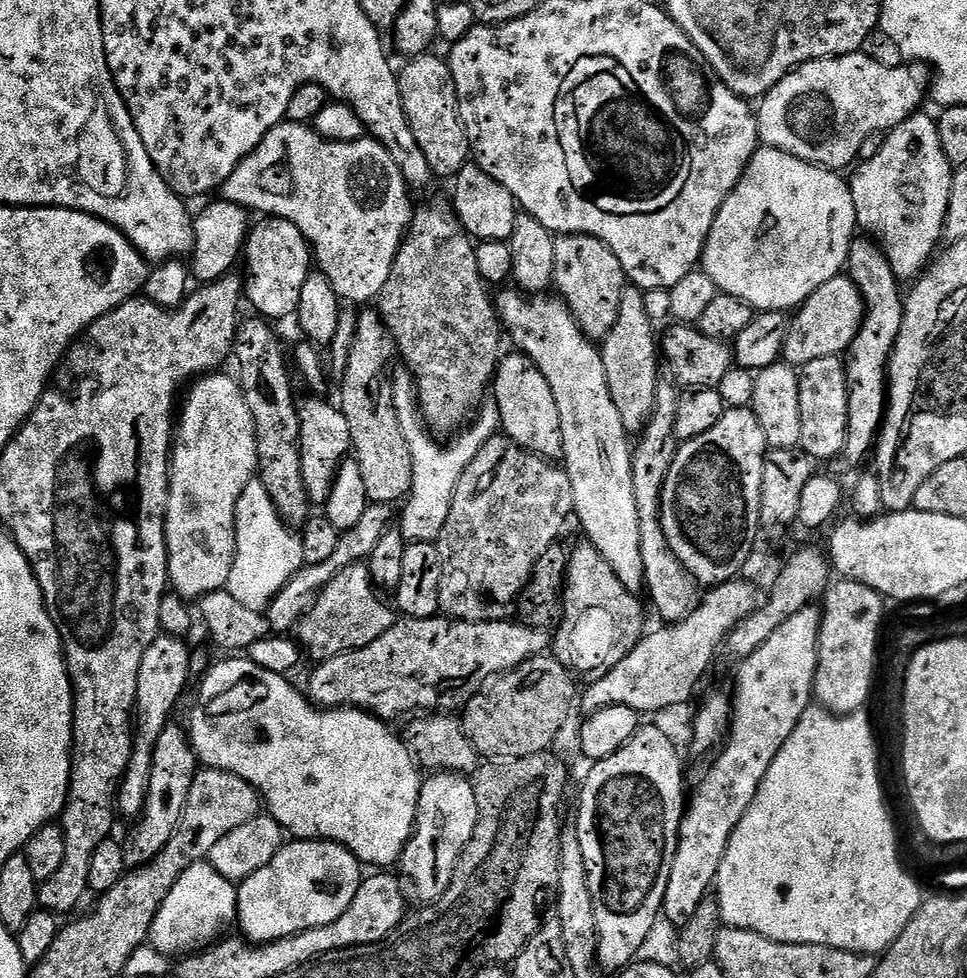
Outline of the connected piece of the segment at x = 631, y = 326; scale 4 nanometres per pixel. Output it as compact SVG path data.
M635 286L625 287L622 302L618 302L618 320L614 330L606 334L599 345L602 366L606 366L606 386L610 386L610 398L618 406L618 414L623 428L630 436L639 435L648 425L654 410L656 386L662 374L658 372L658 332L652 329L652 320L648 317L648 304L645 293Z

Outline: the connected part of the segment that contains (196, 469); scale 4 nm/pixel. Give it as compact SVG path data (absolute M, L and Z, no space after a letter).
M205 374L199 377L187 389L187 391L189 390L188 397L185 400L183 397L182 407L178 412L178 443L172 450L170 457L170 479L166 484L168 512L164 515L164 537L166 538L166 546L168 547L168 579L175 594L183 597L188 602L193 602L196 599L196 601L199 601L201 598L209 596L212 592L221 591L230 578L232 565L236 562L236 504L239 502L239 496L247 484L257 475L260 467L260 455L258 454L258 442L256 441L256 423L254 422L254 414L250 412L250 406L244 397L244 389L235 375L220 375Z

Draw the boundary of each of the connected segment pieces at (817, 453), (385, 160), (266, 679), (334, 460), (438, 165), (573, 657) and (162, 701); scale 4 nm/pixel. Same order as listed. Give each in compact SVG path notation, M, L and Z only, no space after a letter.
M839 356L818 358L814 362L803 365L799 369L800 409L802 410L802 438L800 448L810 454L816 461L832 460L844 451L844 443L848 437L848 379L844 373L845 361Z
M282 122L274 130L270 130L262 143L239 163L234 173L230 174L230 178L220 189L221 199L228 200L233 204L245 205L252 210L257 208L258 211L262 212L260 213L261 215L270 218L282 218L284 221L293 222L294 226L298 226L298 230L302 230L302 234L311 245L310 251L314 257L315 267L322 274L326 274L330 286L334 286L334 290L340 296L341 301L348 303L349 300L352 304L364 304L367 300L375 301L380 295L382 286L386 286L386 278L390 278L394 258L398 254L401 242L408 234L409 226L412 224L414 203L412 204L412 200L408 195L410 195L409 186L402 178L398 166L394 166L394 158L390 158L388 151L378 141L371 138L350 142L325 140L319 135L315 127L291 122Z
M241 658L241 660L224 660L221 664L213 663L208 671L203 673L200 689L196 692L196 701L188 712L188 724L186 731L192 748L196 751L197 761L205 768L221 768L223 772L234 774L242 778L250 787L257 790L264 788L276 788L276 809L274 815L277 820L287 822L296 820L297 841L322 840L333 844L343 844L349 852L356 855L361 865L373 864L373 869L388 870L399 861L404 854L404 848L412 838L412 829L416 827L416 811L418 810L418 798L422 783L422 769L416 763L416 757L412 749L403 739L400 740L391 732L389 725L379 716L373 716L371 711L351 706L337 706L331 710L325 710L312 703L311 699L303 691L296 692L288 676L279 676L270 670L262 670L253 660Z
M303 400L298 404L300 413L300 461L302 462L302 480L306 486L309 505L327 505L330 490L334 490L334 482L338 478L338 470L353 451L350 438L350 422L346 422L346 414L335 403L327 404L324 400Z
M425 54L407 61L404 69L399 69L400 93L410 130L414 130L414 142L422 146L426 162L430 162L433 177L454 178L469 163L470 149L468 135L460 117L458 94L454 86L454 74L447 59L440 60L433 54Z
M581 542L576 549L571 549L568 557L568 570L562 576L562 616L564 612L564 621L559 624L554 632L554 655L562 666L566 666L568 671L573 674L579 674L581 677L591 677L593 674L603 674L609 668L618 666L634 646L643 640L646 635L644 628L644 612L640 609L640 599L635 593L626 590L614 574L614 570L608 565L600 552L593 544Z
M161 634L156 641L142 654L142 667L138 670L138 694L136 695L134 743L132 757L124 779L118 789L118 808L131 818L136 818L144 811L144 800L148 797L148 779L154 762L156 743L162 738L162 730L173 719L172 711L176 703L184 696L188 688L188 676L193 675L192 652L185 641L176 636Z

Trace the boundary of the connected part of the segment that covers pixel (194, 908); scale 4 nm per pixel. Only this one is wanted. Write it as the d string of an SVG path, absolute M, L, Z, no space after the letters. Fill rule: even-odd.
M201 862L190 866L190 870L186 870L186 874L182 874L182 878L178 878L178 882L174 882L174 890L170 890L170 894L166 894L166 902L162 902L152 923L151 943L156 943L156 948L162 955L176 956L175 958L203 952L205 948L216 943L218 937L223 933L220 932L223 928L228 928L231 924L233 927L237 923L237 891L237 885L233 881L222 878L222 874L218 874L218 870L214 870L212 864Z

